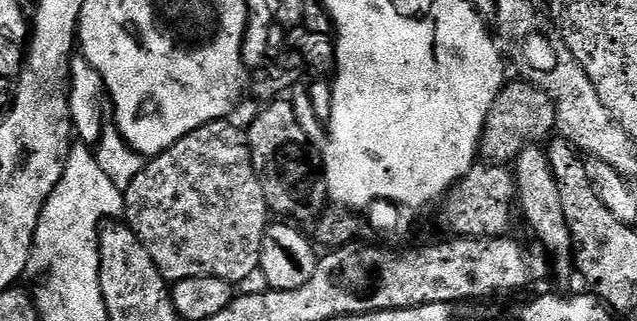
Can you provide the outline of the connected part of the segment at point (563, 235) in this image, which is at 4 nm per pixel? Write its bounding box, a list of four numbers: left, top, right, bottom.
[512,144,573,280]

